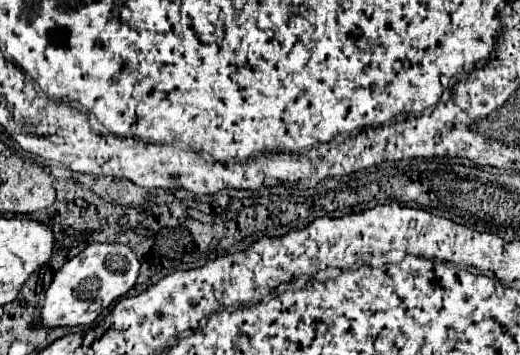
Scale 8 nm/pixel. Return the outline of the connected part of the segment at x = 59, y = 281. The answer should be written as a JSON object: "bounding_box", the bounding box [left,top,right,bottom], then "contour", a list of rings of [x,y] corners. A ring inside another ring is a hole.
{"bounding_box":[39,244,139,328],"contour":[[[91,244],[75,258],[67,260],[53,276],[45,292],[39,324],[43,328],[73,328],[91,324],[113,300],[125,296],[139,276],[139,260],[125,244]]]}

